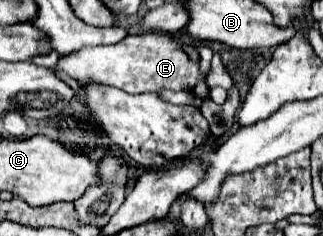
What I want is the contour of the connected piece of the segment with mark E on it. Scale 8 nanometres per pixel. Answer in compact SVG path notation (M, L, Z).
M156 33L128 35L116 45L82 47L76 53L60 57L54 71L70 75L78 83L112 85L126 93L146 93L160 89L182 91L184 87L194 87L200 79L198 61L190 61L176 41Z

